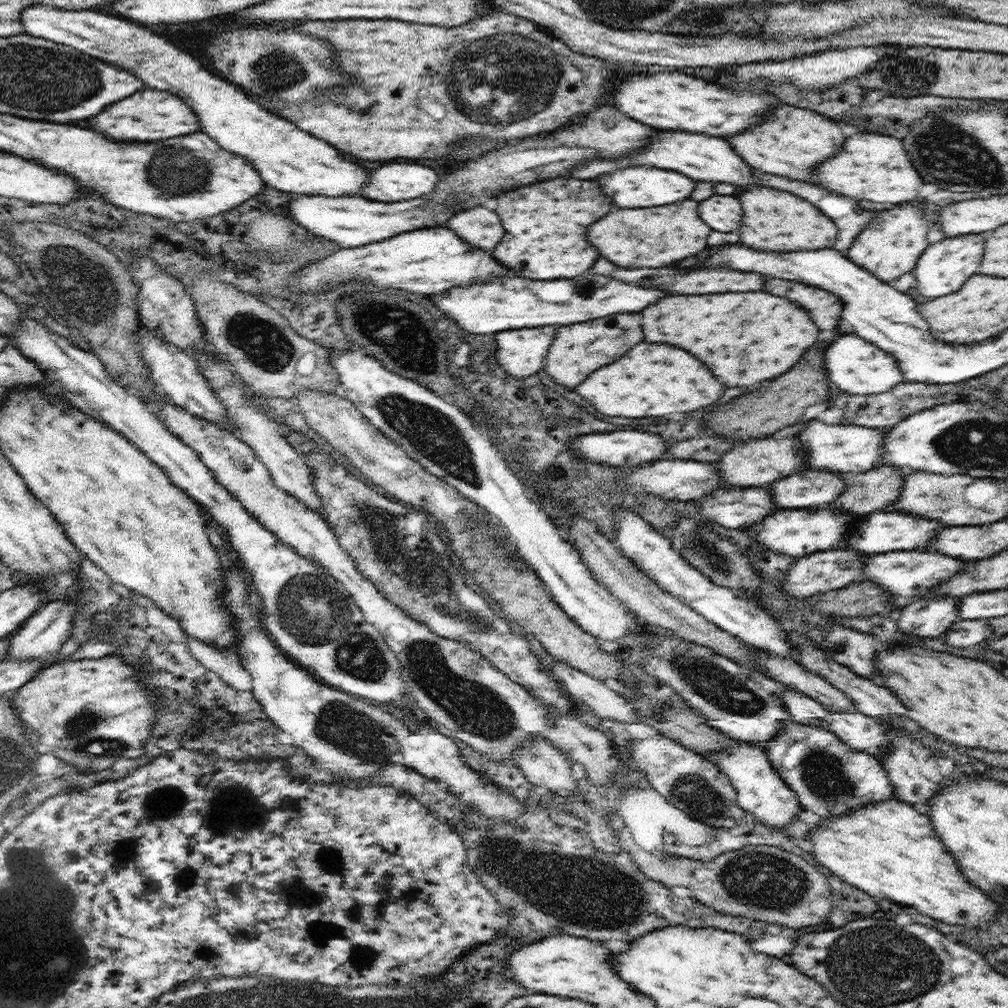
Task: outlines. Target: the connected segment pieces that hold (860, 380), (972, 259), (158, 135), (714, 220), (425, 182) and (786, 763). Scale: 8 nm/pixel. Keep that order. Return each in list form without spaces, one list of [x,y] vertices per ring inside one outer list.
[[[857,334],[838,336],[824,354],[828,378],[846,394],[878,394],[888,392],[903,381],[897,360]]]
[[[962,234],[958,238],[944,238],[936,243],[930,243],[920,255],[913,273],[918,280],[918,292],[926,298],[938,298],[956,292],[972,274],[978,272],[982,262],[982,248],[987,238],[978,234]]]
[[[142,90],[132,94],[130,98],[124,98],[120,102],[114,102],[108,106],[108,110],[102,110],[92,120],[88,118],[88,124],[92,130],[102,132],[108,138],[114,140],[140,140],[140,142],[154,142],[154,140],[166,140],[174,136],[184,136],[198,132],[198,118],[192,114],[192,110],[186,106],[184,100],[176,98],[170,92],[160,90]]]
[[[710,196],[700,202],[700,218],[718,232],[732,232],[740,226],[742,208],[734,196]]]
[[[386,164],[374,170],[362,194],[378,202],[398,202],[432,192],[438,174],[420,164]]]
[[[789,719],[786,726],[783,726],[783,730],[779,730],[778,736],[773,736],[766,748],[776,773],[798,795],[801,807],[815,812],[822,818],[837,818],[847,812],[854,812],[867,806],[871,802],[898,798],[888,780],[882,760],[874,755],[850,748],[836,734],[825,728],[806,726]]]

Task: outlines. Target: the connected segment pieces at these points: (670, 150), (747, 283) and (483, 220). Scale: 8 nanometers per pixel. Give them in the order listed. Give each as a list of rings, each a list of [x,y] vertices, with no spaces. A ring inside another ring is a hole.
[[[658,132],[656,138],[650,144],[650,150],[644,148],[642,154],[632,156],[630,160],[596,160],[590,162],[588,166],[582,166],[572,172],[572,178],[580,180],[592,180],[599,175],[614,172],[616,168],[626,168],[626,166],[638,166],[638,164],[650,164],[658,168],[680,170],[683,174],[688,174],[694,180],[708,180],[709,182],[730,182],[734,186],[742,188],[757,188],[762,186],[756,180],[756,172],[742,160],[738,154],[732,150],[732,146],[722,140],[722,138],[712,138],[706,134],[692,134],[692,132]]]
[[[600,258],[594,264],[596,274],[608,274],[614,278],[620,278],[624,282],[638,282],[642,286],[658,286],[668,290],[670,294],[716,294],[716,292],[754,292],[762,290],[764,280],[760,274],[752,272],[738,272],[738,270],[702,270],[702,268],[692,268],[688,272],[680,272],[674,268],[640,268],[640,270],[624,270],[618,268],[612,262],[606,262],[606,258]]]
[[[486,208],[466,210],[448,218],[446,226],[464,238],[470,246],[492,252],[504,236],[504,228],[496,212]]]

